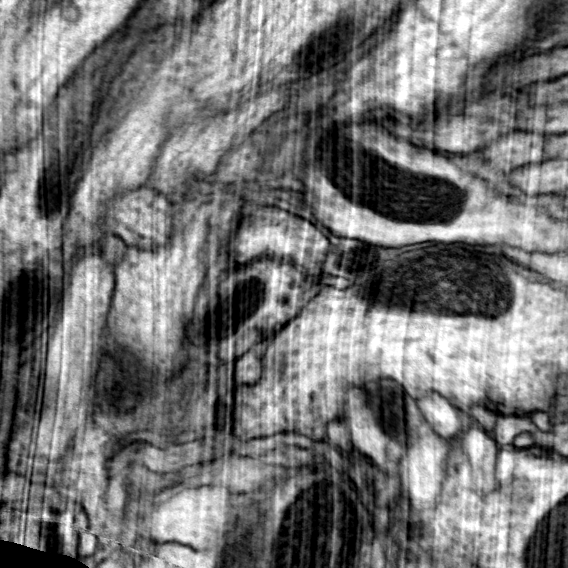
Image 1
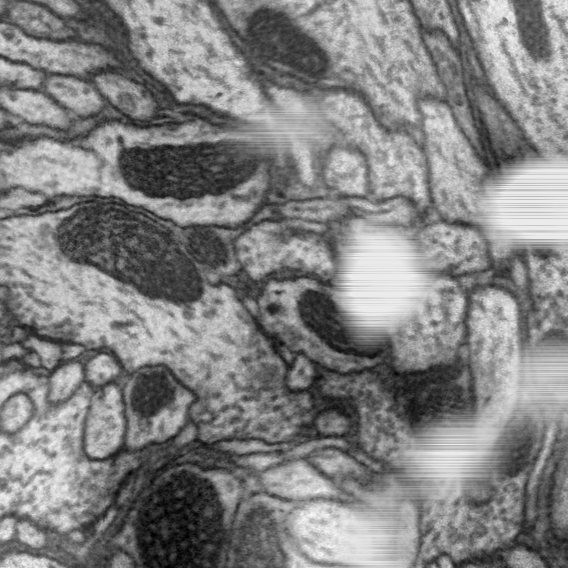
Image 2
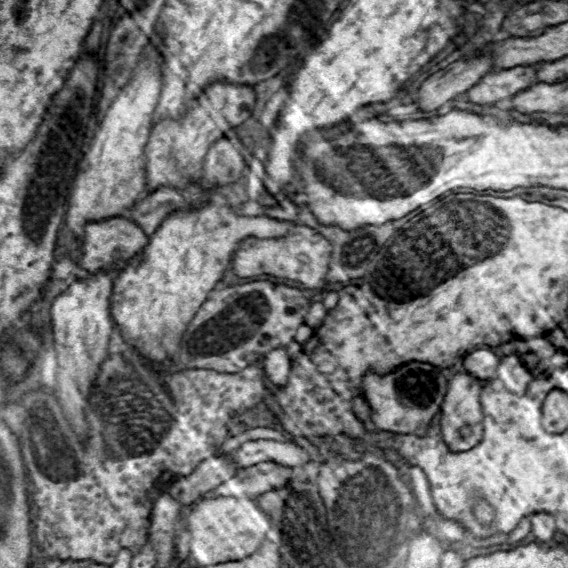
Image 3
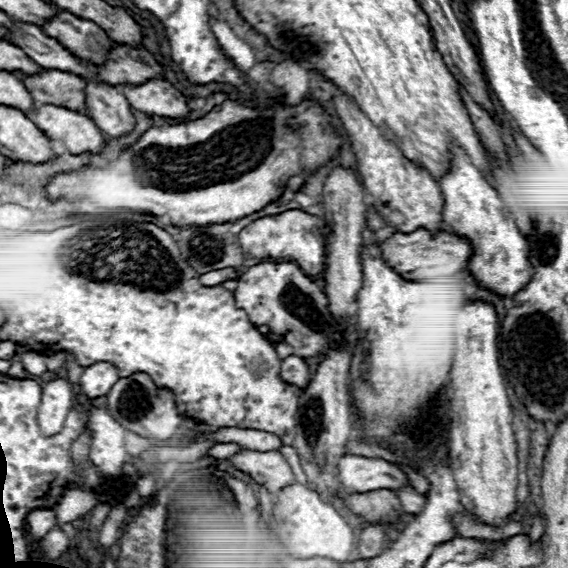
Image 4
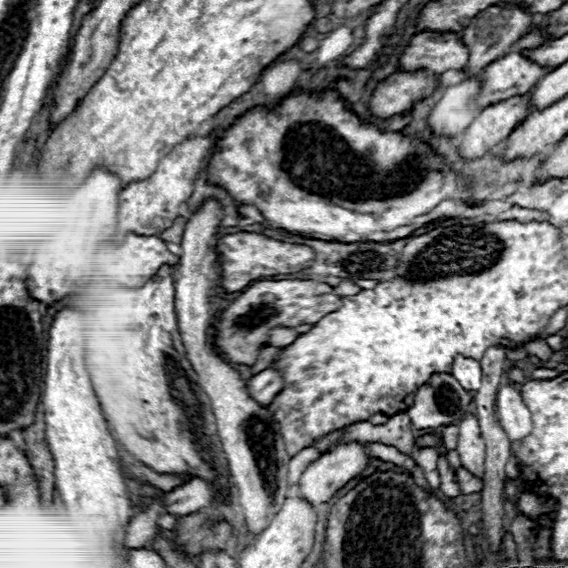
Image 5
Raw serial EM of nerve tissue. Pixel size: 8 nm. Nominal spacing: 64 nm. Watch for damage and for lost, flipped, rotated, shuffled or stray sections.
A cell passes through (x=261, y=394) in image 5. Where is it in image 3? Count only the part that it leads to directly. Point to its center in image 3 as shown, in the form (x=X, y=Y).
(x=277, y=365)

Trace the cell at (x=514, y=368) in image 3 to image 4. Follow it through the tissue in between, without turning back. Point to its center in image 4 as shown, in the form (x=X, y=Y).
(x=58, y=397)

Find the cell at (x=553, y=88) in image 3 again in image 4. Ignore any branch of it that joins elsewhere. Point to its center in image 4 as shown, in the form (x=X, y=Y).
(x=80, y=135)

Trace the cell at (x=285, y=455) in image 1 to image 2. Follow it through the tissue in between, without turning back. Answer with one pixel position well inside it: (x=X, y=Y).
(x=261, y=462)

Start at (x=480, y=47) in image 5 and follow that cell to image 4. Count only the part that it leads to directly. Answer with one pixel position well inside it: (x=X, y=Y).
(x=85, y=40)

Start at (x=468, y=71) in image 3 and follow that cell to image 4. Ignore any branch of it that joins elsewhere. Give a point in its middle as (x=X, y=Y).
(x=158, y=99)

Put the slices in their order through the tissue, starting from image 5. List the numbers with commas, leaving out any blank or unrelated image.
5, 4, 1, 2, 3

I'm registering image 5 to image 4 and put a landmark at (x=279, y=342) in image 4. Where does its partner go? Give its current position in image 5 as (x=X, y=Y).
(x=284, y=348)

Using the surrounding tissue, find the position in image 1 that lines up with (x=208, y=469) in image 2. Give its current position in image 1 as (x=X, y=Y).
(x=307, y=471)

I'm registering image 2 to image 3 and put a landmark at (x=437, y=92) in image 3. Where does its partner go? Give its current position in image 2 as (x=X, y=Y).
(x=125, y=97)

